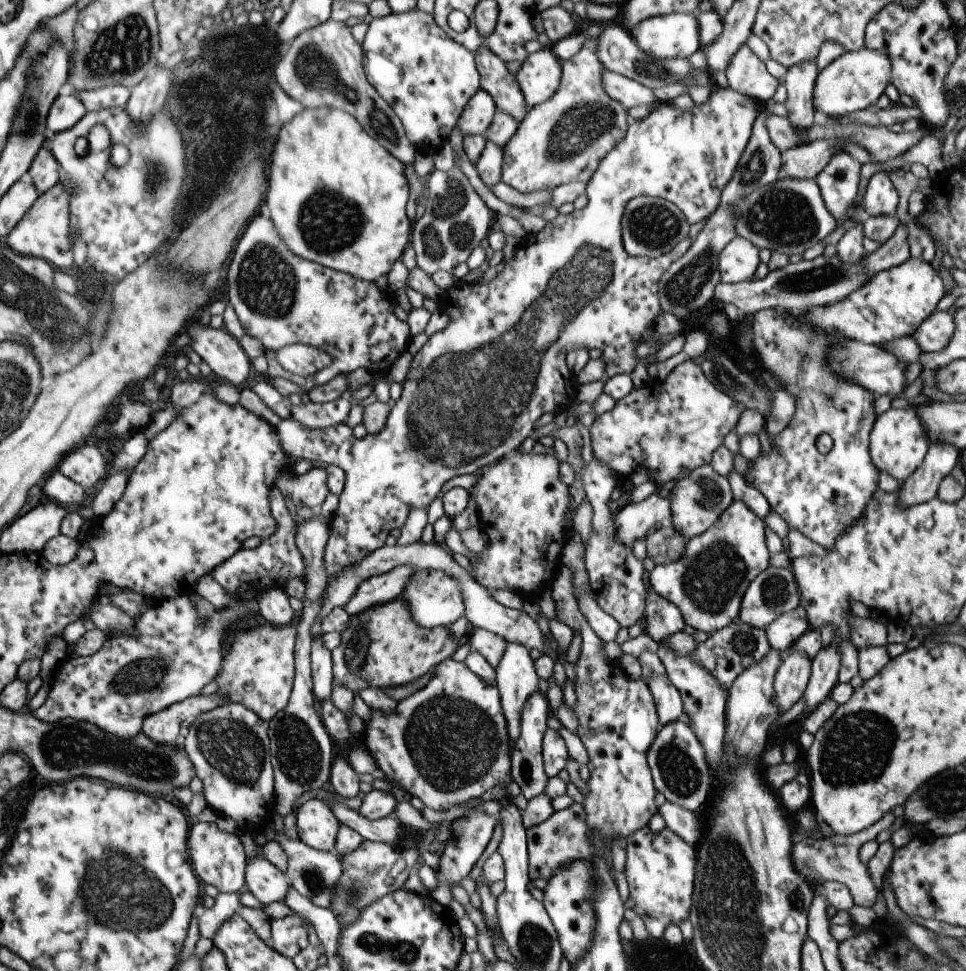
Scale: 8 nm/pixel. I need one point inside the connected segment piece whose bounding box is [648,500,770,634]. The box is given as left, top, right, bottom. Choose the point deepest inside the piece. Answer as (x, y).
(706, 583)

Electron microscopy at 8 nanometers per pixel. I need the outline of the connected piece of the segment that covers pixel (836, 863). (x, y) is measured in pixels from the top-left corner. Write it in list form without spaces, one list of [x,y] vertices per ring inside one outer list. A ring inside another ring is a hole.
[[[889,811],[871,826],[850,835],[831,834],[819,839],[805,838],[790,848],[792,867],[807,883],[815,882],[817,878],[823,878],[824,881],[837,881],[844,884],[849,889],[853,904],[869,908],[880,890],[873,886],[866,865],[858,859],[858,848],[865,841],[873,841],[875,835],[881,830],[890,829],[893,820],[895,820],[895,816]]]

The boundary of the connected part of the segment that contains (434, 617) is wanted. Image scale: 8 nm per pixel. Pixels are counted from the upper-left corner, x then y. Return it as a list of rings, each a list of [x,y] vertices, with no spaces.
[[[415,570],[399,598],[406,602],[406,608],[410,610],[410,617],[416,622],[416,625],[426,629],[438,626],[448,627],[464,614],[458,582],[442,570]]]

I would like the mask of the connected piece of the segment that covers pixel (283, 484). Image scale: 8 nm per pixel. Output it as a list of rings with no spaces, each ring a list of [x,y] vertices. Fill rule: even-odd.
[[[320,464],[300,475],[292,474],[288,469],[273,482],[280,494],[288,496],[295,507],[319,508],[328,493],[326,470]]]

